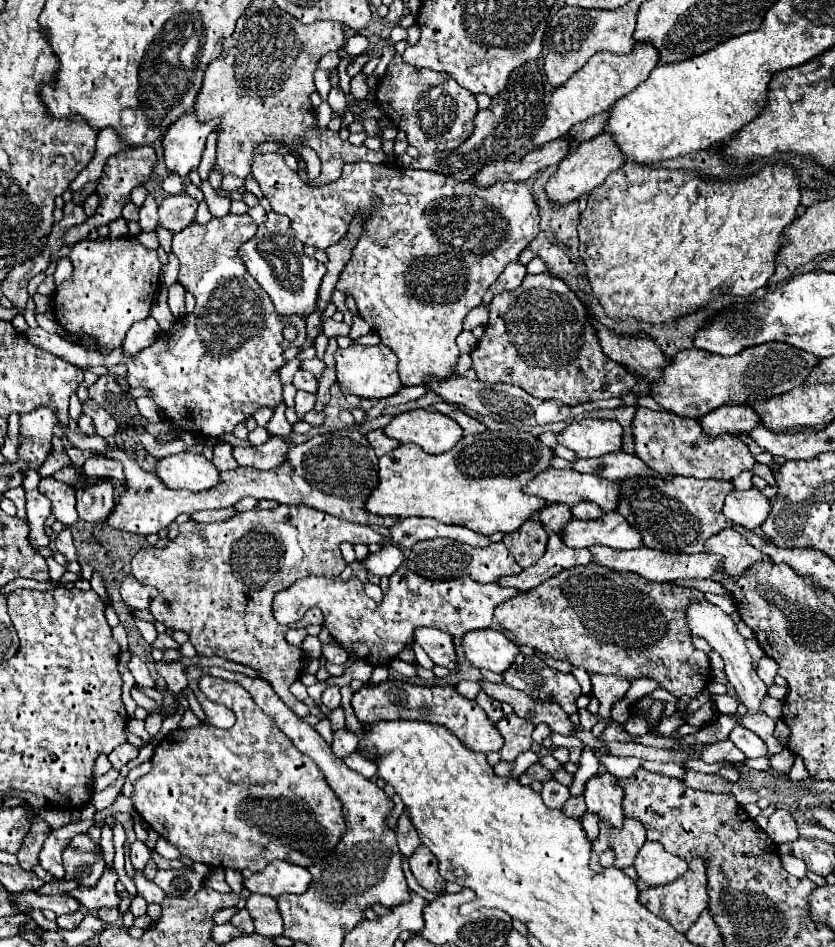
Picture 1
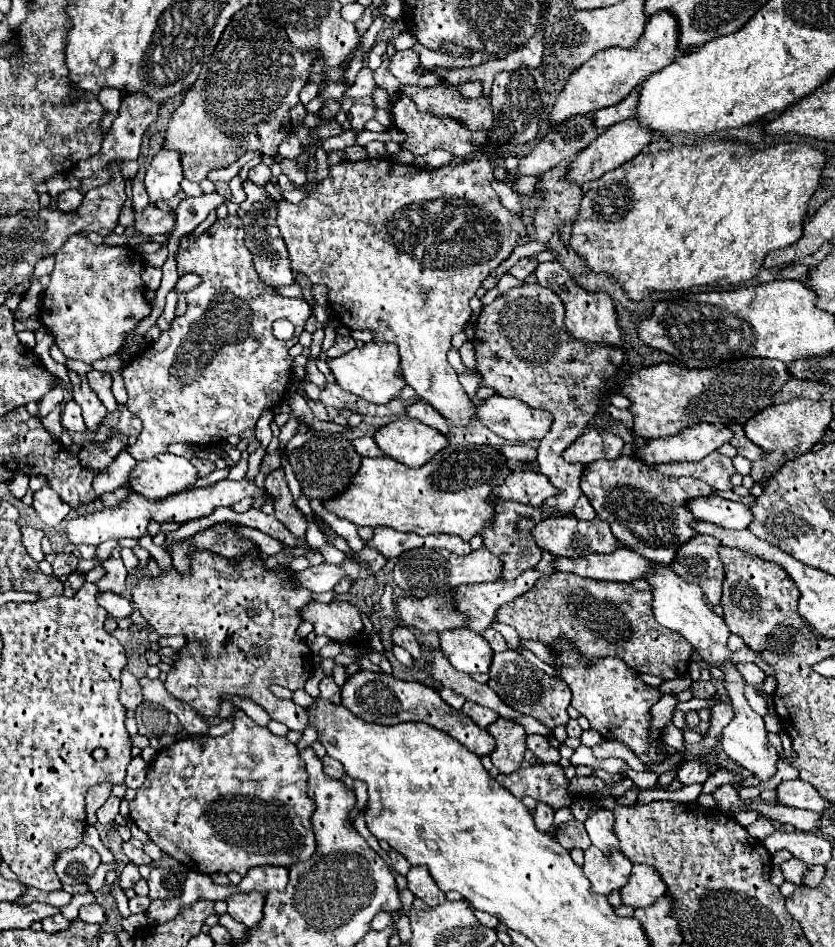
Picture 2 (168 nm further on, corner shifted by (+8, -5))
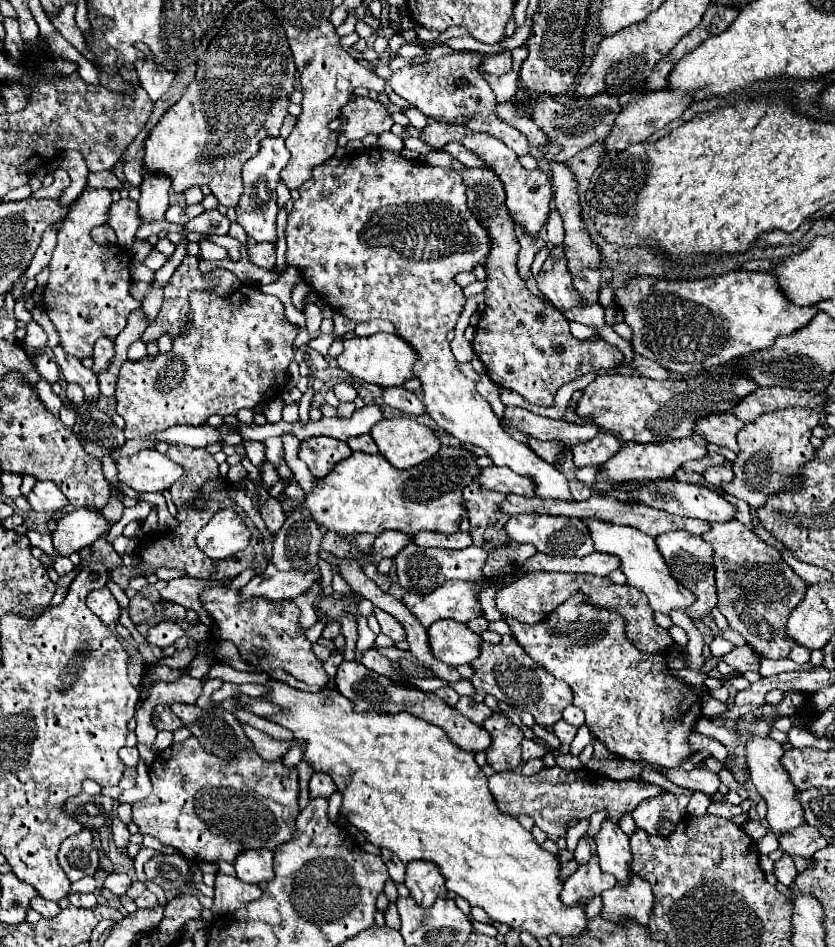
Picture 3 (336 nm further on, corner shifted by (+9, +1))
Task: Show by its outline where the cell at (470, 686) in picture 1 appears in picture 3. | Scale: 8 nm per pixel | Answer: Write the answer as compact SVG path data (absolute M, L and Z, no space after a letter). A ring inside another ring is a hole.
M441 686L441 688L435 690L435 694L437 694L439 698L443 698L443 702L447 702L449 706L455 706L457 700L459 700L459 694L457 694L451 686Z

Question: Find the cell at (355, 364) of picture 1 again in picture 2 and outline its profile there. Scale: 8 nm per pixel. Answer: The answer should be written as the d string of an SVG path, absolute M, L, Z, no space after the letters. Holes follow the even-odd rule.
M370 342L362 348L354 348L338 358L328 360L330 372L334 374L336 382L346 392L352 392L368 402L374 402L374 404L386 404L390 400L398 398L400 390L406 386L398 364L400 364L400 356L398 356L396 344L374 344L374 342Z

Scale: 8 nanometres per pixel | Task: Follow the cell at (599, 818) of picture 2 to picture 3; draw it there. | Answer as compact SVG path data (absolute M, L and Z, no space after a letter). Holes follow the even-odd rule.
M603 822L599 834L595 836L595 844L601 870L613 874L621 886L629 886L631 882L629 836L623 834L619 826L613 826L613 822Z

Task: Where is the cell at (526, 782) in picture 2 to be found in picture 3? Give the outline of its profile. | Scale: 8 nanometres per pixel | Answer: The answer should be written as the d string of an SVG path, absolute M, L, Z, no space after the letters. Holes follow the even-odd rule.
M559 766L555 768L543 768L539 774L523 776L519 772L513 774L493 774L489 778L489 790L497 802L497 808L501 814L509 816L531 816L535 820L535 826L539 826L549 840L565 838L567 826L571 820L585 820L593 812L607 812L607 820L619 824L621 816L631 814L643 800L655 798L663 792L661 786L639 782L639 780L611 780L599 772L593 770L575 770L567 772Z

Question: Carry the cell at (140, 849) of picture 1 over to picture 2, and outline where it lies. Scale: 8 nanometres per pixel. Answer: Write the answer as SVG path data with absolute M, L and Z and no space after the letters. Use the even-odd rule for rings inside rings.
M128 862L128 864L124 866L122 874L120 874L120 886L122 886L122 890L126 890L126 888L134 888L134 884L136 884L138 880L140 880L138 866L132 864L132 862Z

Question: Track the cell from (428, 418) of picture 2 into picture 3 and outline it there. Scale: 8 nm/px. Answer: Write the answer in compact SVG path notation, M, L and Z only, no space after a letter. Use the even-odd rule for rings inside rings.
M401 386L399 388L383 388L383 402L397 410L407 412L407 414L415 414L415 416L425 414L423 402L413 392L409 392Z

